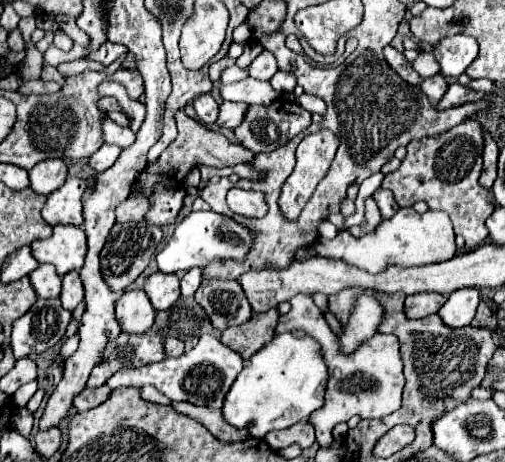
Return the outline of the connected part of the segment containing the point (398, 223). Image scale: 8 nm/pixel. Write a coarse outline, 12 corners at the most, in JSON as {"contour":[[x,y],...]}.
{"contour":[[399,209],[365,237],[323,237],[325,257],[369,273],[455,255],[445,211]]}

